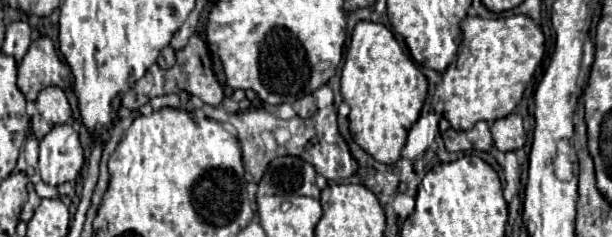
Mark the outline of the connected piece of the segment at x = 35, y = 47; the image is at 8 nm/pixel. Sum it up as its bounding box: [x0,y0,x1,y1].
[18,36,72,102]

